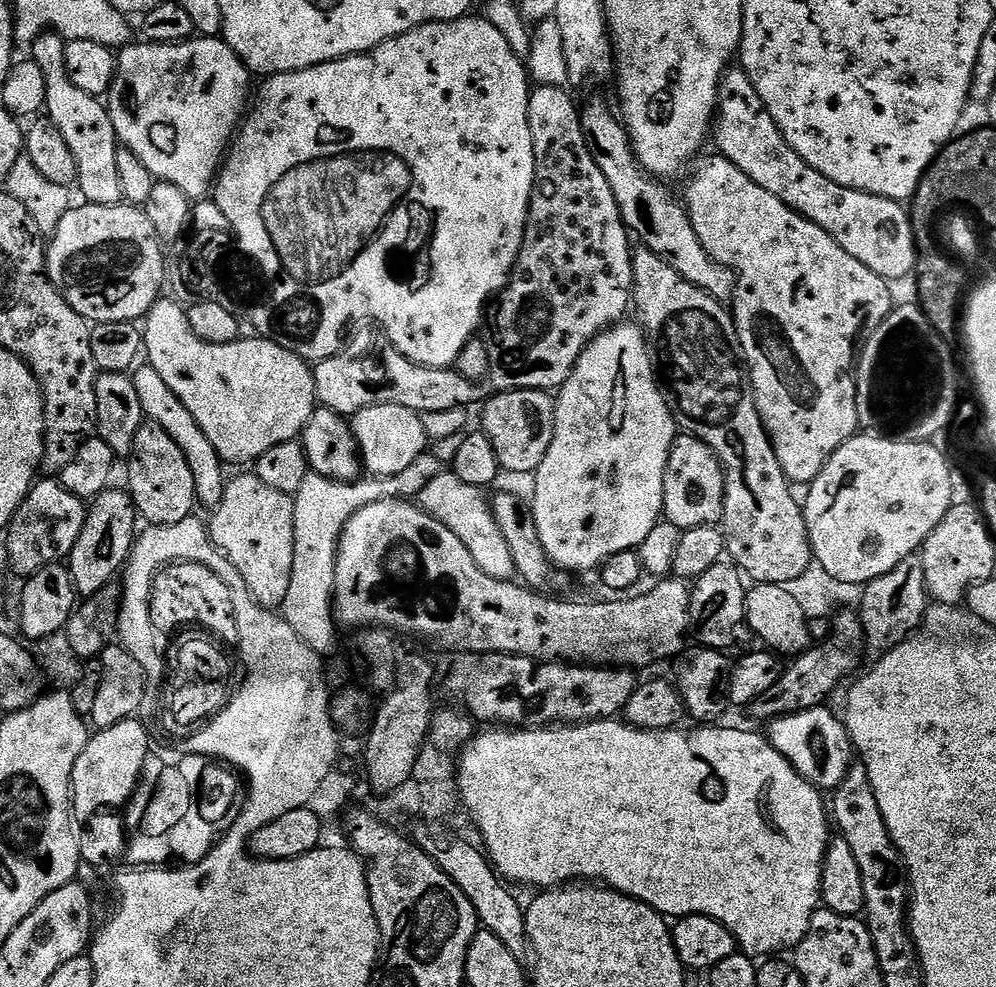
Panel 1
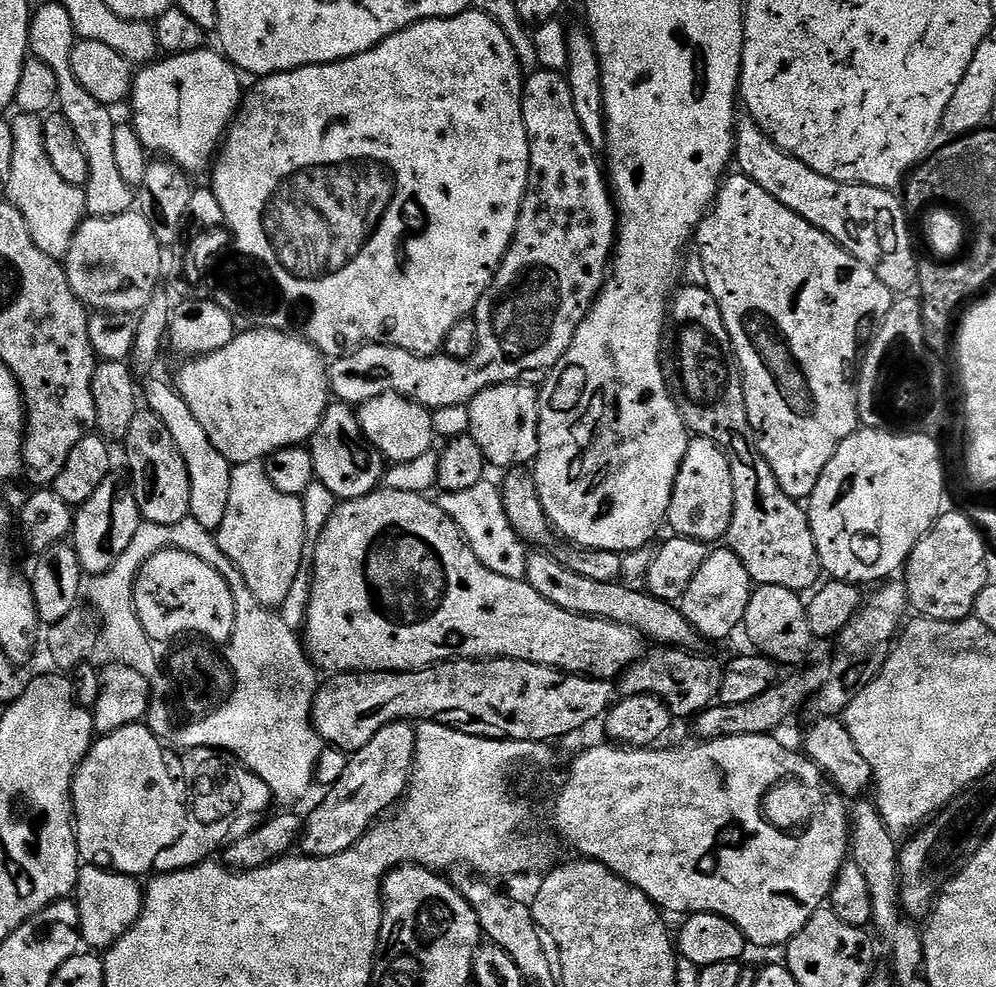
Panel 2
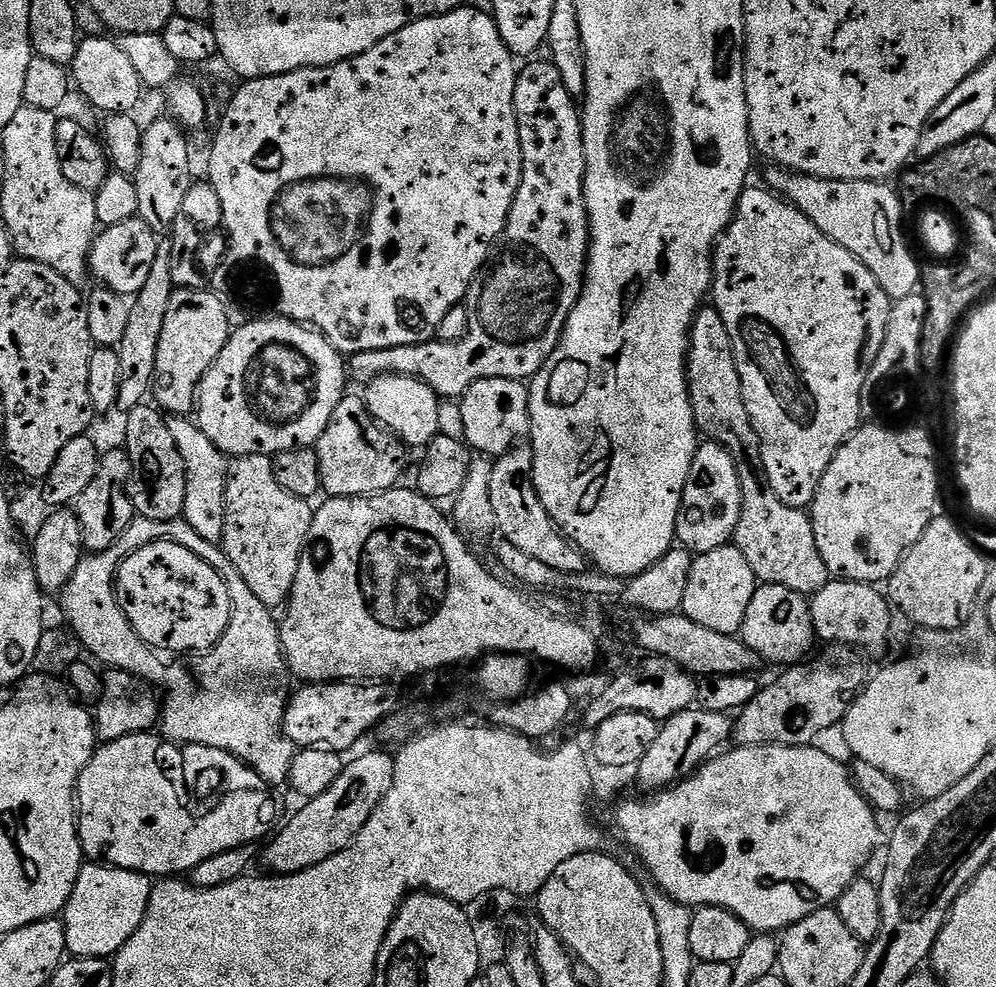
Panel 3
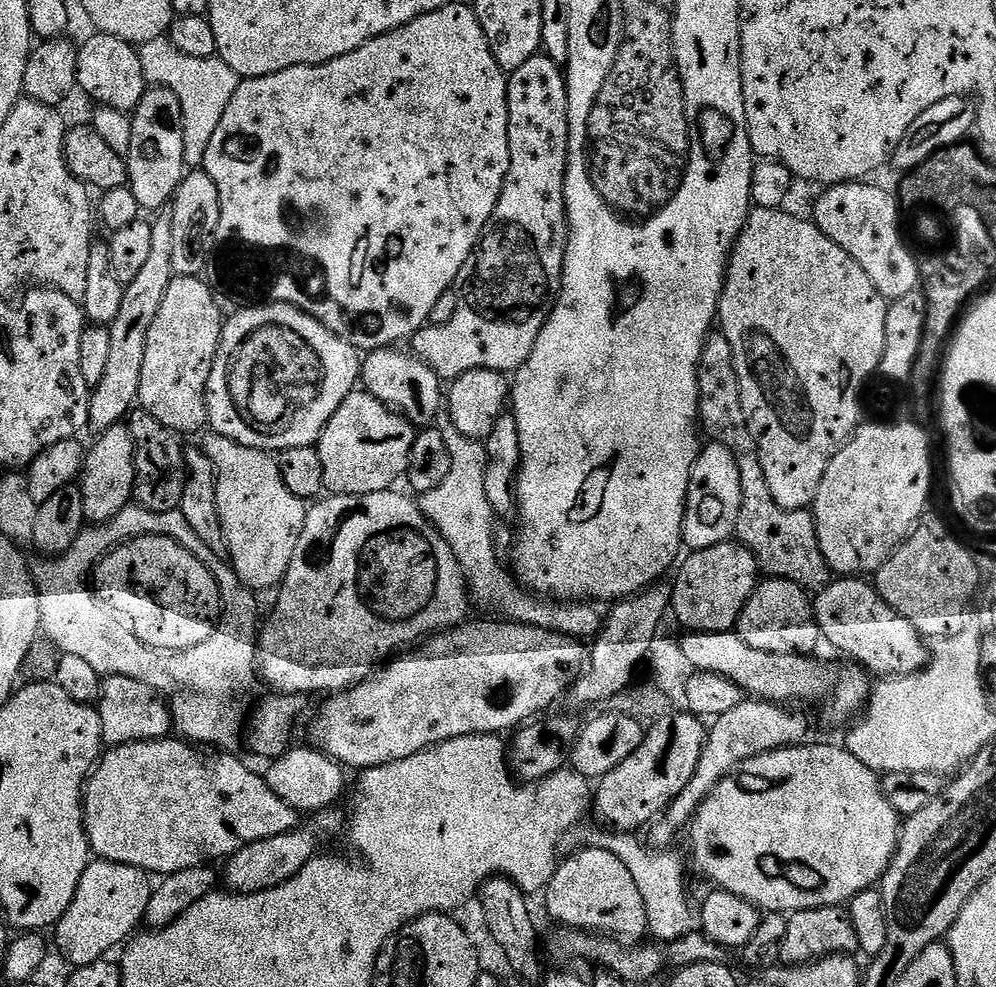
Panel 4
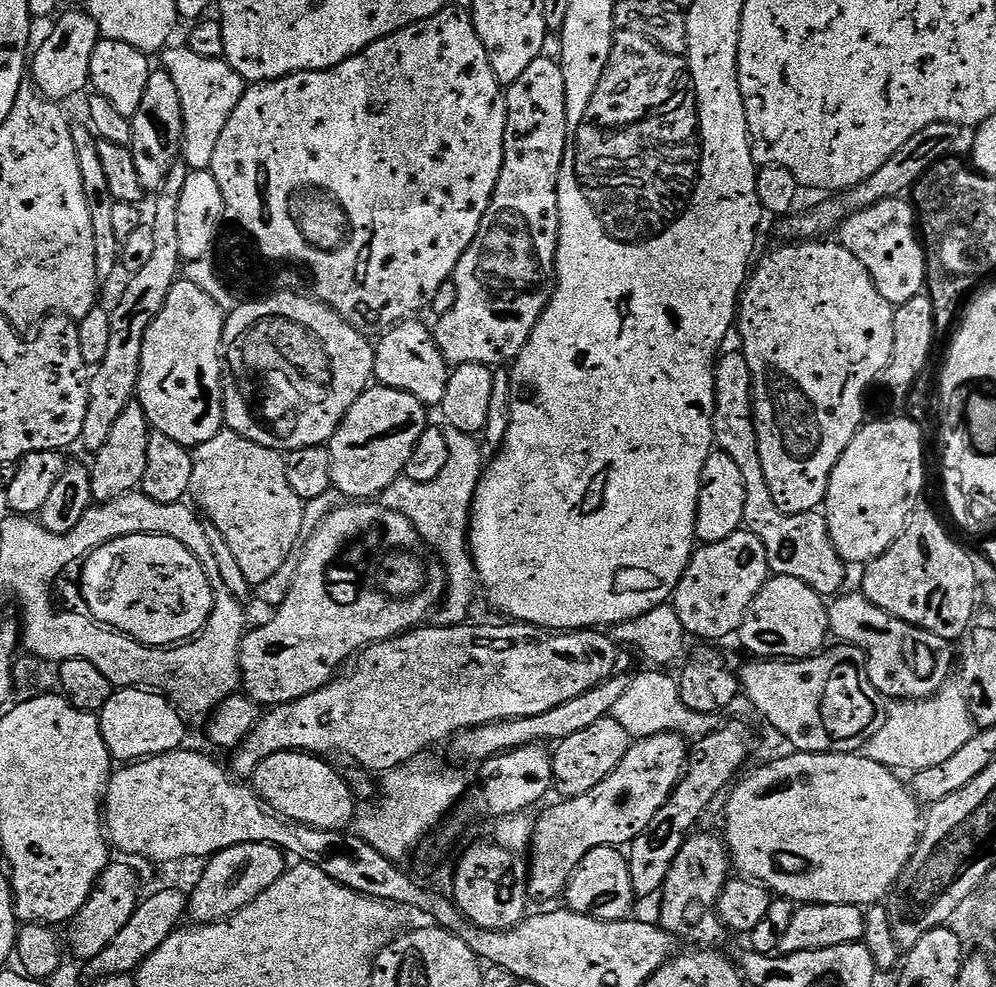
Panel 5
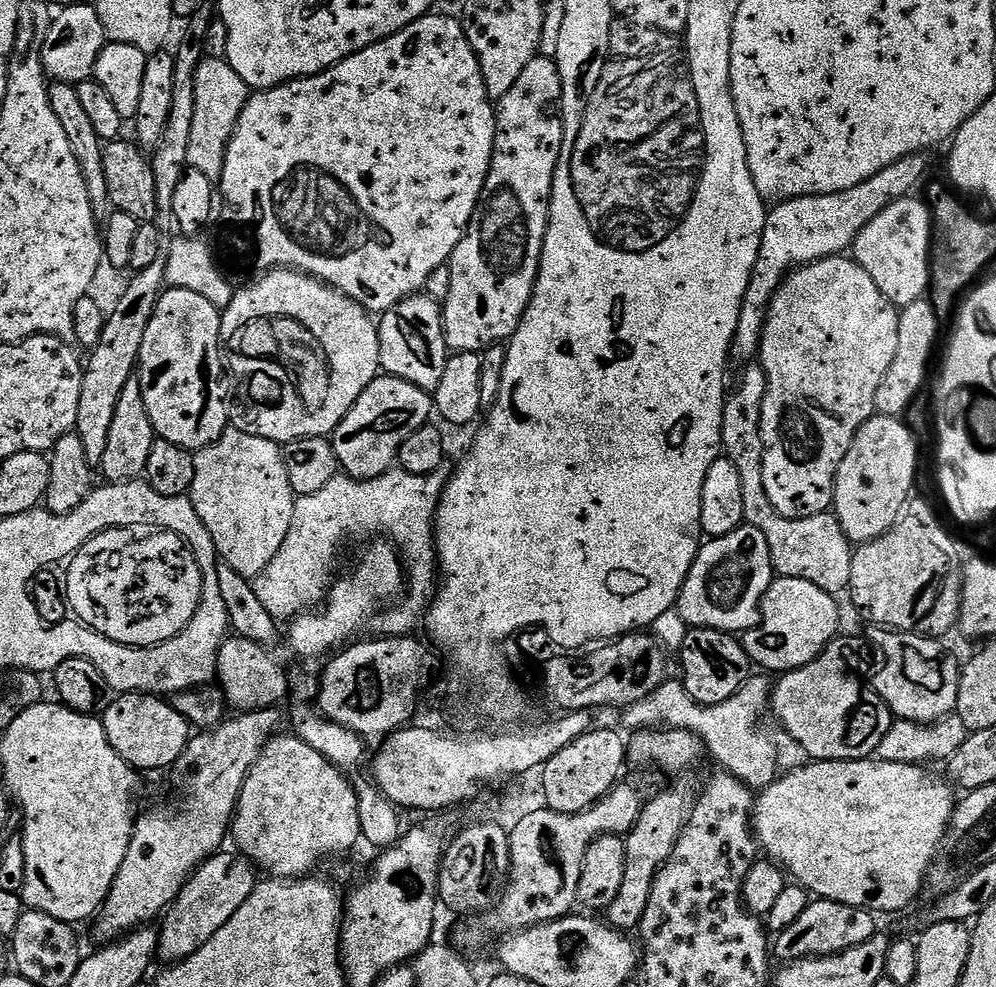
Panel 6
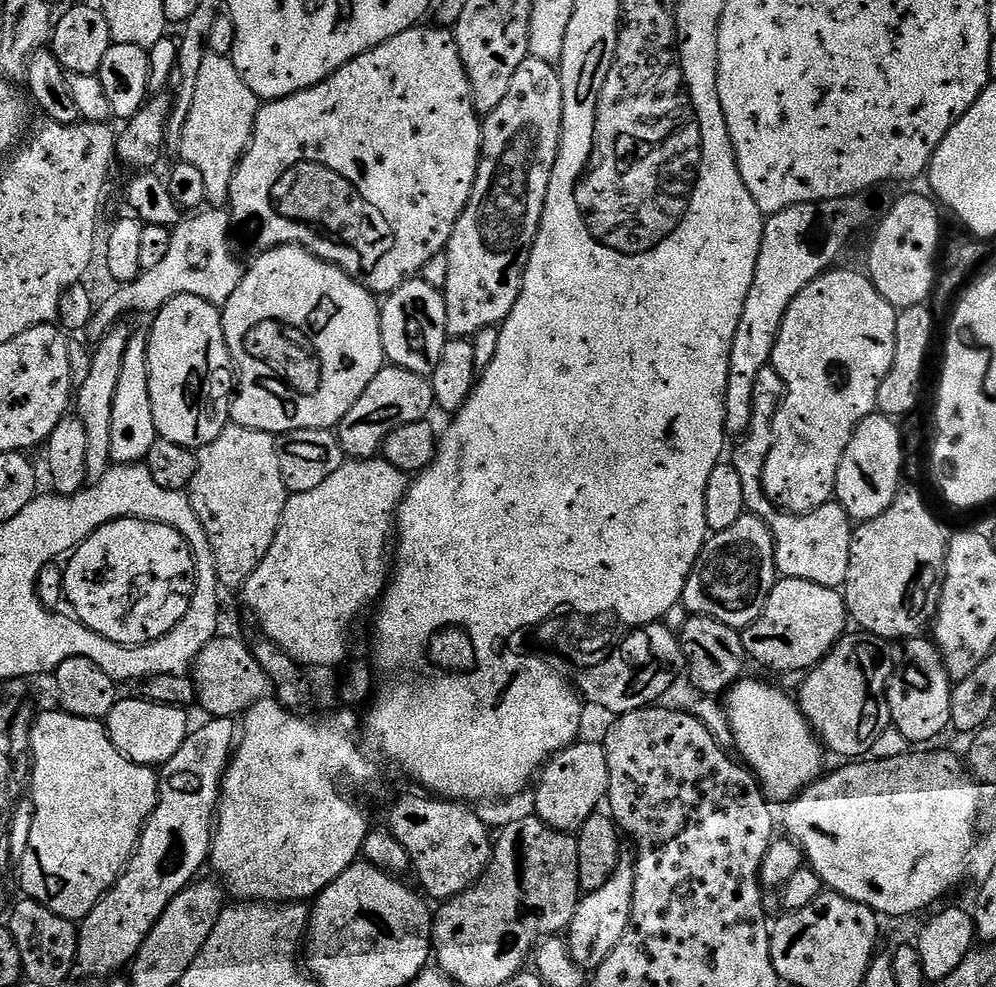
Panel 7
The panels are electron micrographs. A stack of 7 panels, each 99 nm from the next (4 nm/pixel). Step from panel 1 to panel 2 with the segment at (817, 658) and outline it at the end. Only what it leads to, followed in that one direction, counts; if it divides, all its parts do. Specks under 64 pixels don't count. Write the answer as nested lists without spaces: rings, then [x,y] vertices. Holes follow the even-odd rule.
[[[800,672],[789,680],[781,679],[772,685],[766,694],[758,694],[750,702],[738,702],[737,704],[721,704],[719,702],[701,712],[695,717],[694,724],[701,732],[704,740],[716,738],[734,738],[735,736],[766,736],[775,733],[775,728],[780,728],[806,700],[811,701],[821,687],[821,677],[811,676],[808,672]]]

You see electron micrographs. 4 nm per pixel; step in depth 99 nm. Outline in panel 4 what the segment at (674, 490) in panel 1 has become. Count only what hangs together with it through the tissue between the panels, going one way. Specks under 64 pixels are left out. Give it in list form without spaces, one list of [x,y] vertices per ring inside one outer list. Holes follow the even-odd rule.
[[[708,442],[701,447],[696,456],[694,466],[690,470],[690,486],[684,507],[684,538],[683,547],[688,550],[709,548],[719,544],[727,544],[736,536],[738,514],[742,510],[742,478],[738,474],[736,455],[726,446]]]

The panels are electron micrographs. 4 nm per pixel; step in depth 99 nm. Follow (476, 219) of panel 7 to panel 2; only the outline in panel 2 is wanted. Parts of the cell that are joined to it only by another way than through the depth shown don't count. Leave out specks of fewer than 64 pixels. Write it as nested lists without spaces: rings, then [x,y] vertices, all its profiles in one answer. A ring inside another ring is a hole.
[[[539,70],[527,77],[522,118],[530,140],[530,174],[515,243],[528,244],[524,252],[528,259],[528,281],[524,281],[523,274],[516,268],[505,267],[496,273],[496,279],[476,306],[474,319],[478,326],[478,342],[474,354],[466,360],[455,360],[443,354],[416,356],[383,342],[366,344],[339,357],[330,368],[330,392],[339,403],[359,406],[370,402],[370,398],[393,392],[429,410],[467,405],[479,392],[496,384],[543,385],[566,350],[570,350],[578,326],[609,279],[610,261],[618,239],[618,209],[606,183],[601,157],[600,160],[596,157],[599,156],[597,149],[592,147],[578,122],[567,75]]]

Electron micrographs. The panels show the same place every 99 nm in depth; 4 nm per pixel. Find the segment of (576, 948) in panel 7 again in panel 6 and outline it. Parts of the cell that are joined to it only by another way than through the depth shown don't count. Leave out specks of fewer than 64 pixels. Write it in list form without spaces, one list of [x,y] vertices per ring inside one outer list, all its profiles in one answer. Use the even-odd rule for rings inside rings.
[[[680,778],[673,788],[660,792],[652,801],[645,803],[640,810],[640,816],[636,824],[626,833],[624,845],[626,846],[626,870],[622,874],[622,882],[618,886],[616,896],[609,902],[606,909],[607,923],[613,928],[628,934],[639,929],[642,922],[642,914],[646,912],[646,902],[650,900],[650,890],[654,884],[654,878],[658,870],[663,868],[678,838],[680,831],[688,821],[696,805],[698,795],[697,785]],[[608,915],[608,916],[607,916]]]

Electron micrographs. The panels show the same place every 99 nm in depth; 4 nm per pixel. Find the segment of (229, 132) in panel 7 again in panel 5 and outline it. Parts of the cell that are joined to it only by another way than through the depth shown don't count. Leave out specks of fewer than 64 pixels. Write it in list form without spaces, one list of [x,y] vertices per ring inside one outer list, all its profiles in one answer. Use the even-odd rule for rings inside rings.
[[[186,46],[166,49],[162,68],[170,74],[170,78],[174,78],[174,86],[178,86],[178,98],[182,102],[183,163],[193,172],[207,172],[214,162],[214,149],[218,147],[218,138],[222,138],[222,130],[226,130],[226,122],[230,122],[234,106],[242,102],[246,81],[228,65],[227,60],[201,58]]]

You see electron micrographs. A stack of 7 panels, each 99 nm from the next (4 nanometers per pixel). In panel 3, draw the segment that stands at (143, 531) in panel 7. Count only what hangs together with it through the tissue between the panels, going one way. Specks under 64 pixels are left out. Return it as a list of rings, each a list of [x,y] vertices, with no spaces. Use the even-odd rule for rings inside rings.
[[[169,540],[148,543],[128,555],[116,573],[116,596],[140,640],[155,651],[211,651],[232,617],[229,588],[221,575],[193,551]]]

